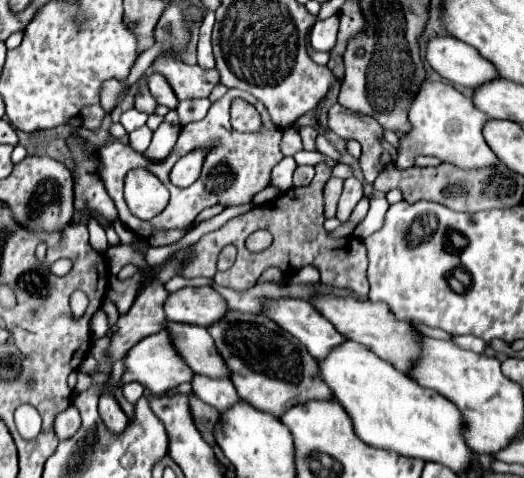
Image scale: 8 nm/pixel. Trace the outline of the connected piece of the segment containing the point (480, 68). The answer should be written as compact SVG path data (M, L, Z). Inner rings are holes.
M449 36L433 38L427 44L425 56L443 78L459 86L477 88L477 84L485 84L485 80L499 78L497 68L493 68L493 64L489 64L475 48Z

